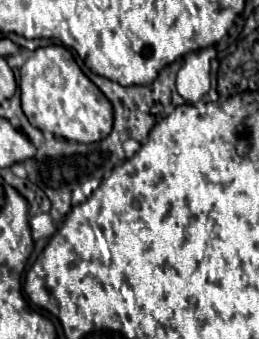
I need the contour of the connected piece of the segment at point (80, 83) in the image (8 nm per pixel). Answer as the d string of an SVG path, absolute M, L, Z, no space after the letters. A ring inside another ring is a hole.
M62 45L40 47L30 55L30 59L20 67L20 91L22 109L28 121L42 131L50 131L78 143L100 141L112 131L114 115L110 101L84 75L72 53Z

